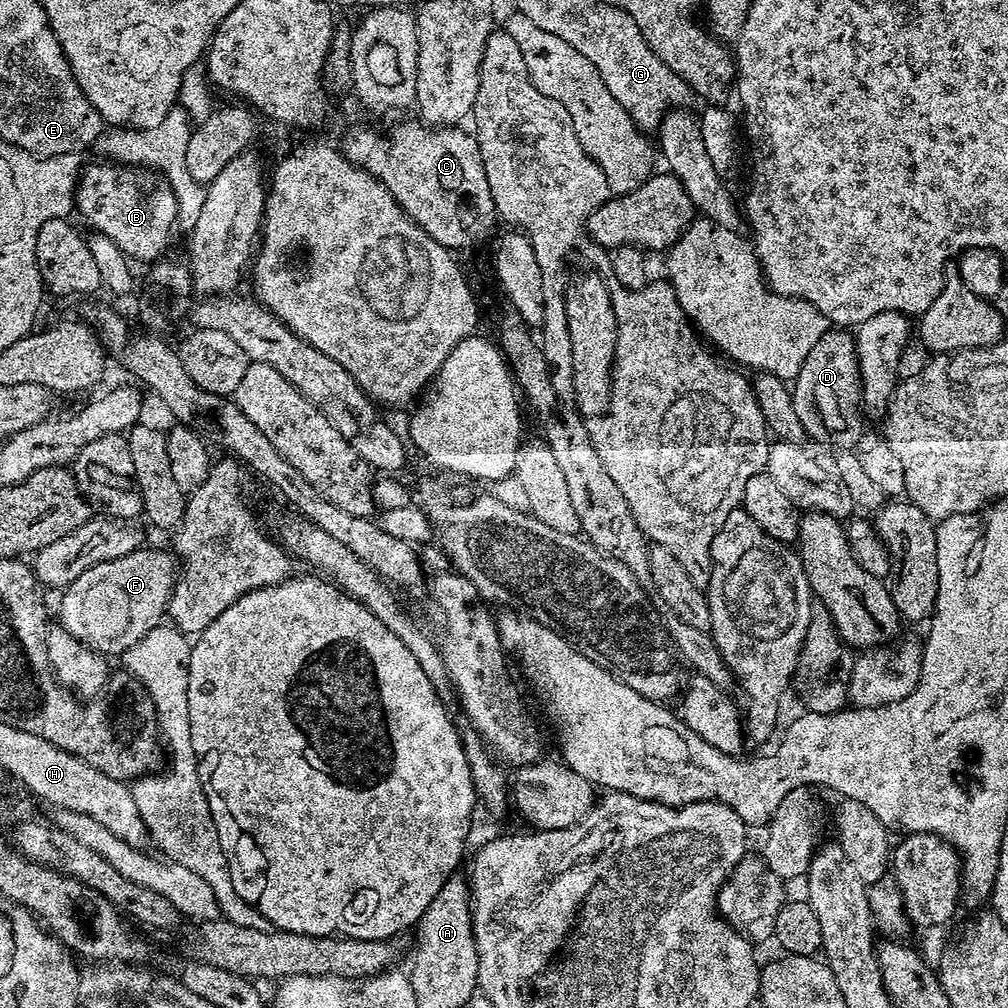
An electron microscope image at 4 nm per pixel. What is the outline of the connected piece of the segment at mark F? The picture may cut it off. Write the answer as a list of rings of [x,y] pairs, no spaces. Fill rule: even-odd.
[[[143,546],[125,557],[90,566],[63,589],[58,624],[87,648],[101,654],[123,654],[165,619],[178,575],[177,557],[168,552]]]

